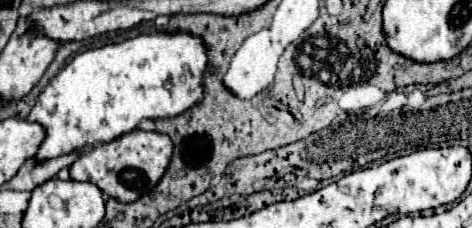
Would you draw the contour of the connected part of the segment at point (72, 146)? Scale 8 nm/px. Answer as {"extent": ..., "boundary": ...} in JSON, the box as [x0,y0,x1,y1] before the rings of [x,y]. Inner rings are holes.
{"extent":[28,31,206,163],"boundary":[[[156,31],[78,53],[44,87],[28,115],[28,121],[42,125],[46,133],[34,155],[36,163],[120,139],[142,119],[166,119],[188,111],[202,101],[206,65],[204,39],[182,31]]]}

